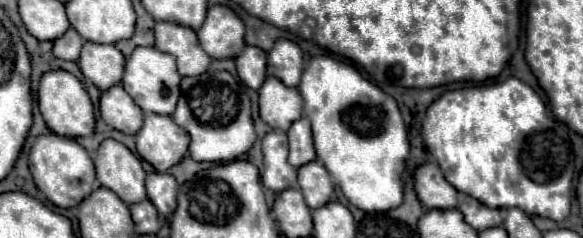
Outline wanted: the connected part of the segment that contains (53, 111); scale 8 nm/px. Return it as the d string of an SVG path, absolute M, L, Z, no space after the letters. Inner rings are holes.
M62 69L44 73L40 79L40 89L38 89L38 105L40 105L40 113L46 125L56 135L84 137L84 135L94 133L94 107L92 107L90 95L72 73L62 71Z

